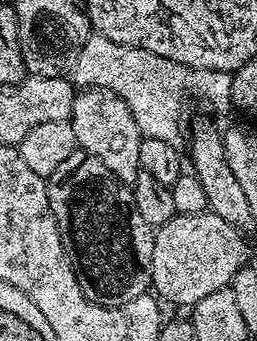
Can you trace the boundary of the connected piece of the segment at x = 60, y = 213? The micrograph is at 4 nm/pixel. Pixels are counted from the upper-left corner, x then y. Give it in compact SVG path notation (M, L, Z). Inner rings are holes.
M78 147L71 152L69 159L65 159L65 163L61 163L61 167L57 167L57 171L46 178L46 182L49 207L57 219L65 255L69 255L69 263L77 275L77 283L83 294L99 305L124 305L137 299L137 295L148 292L151 289L155 234L153 226L145 223L145 218L137 211L131 189L118 181L109 167L101 163L101 159Z

